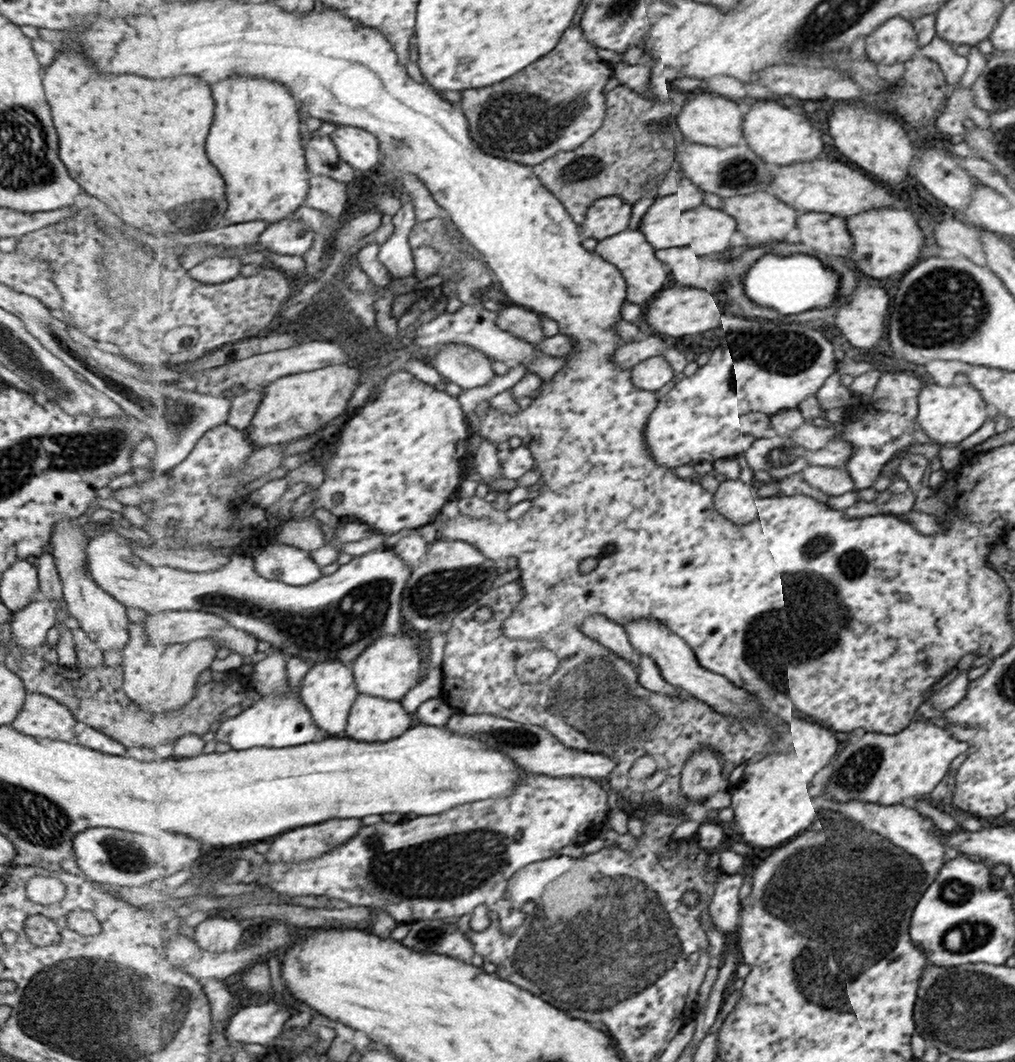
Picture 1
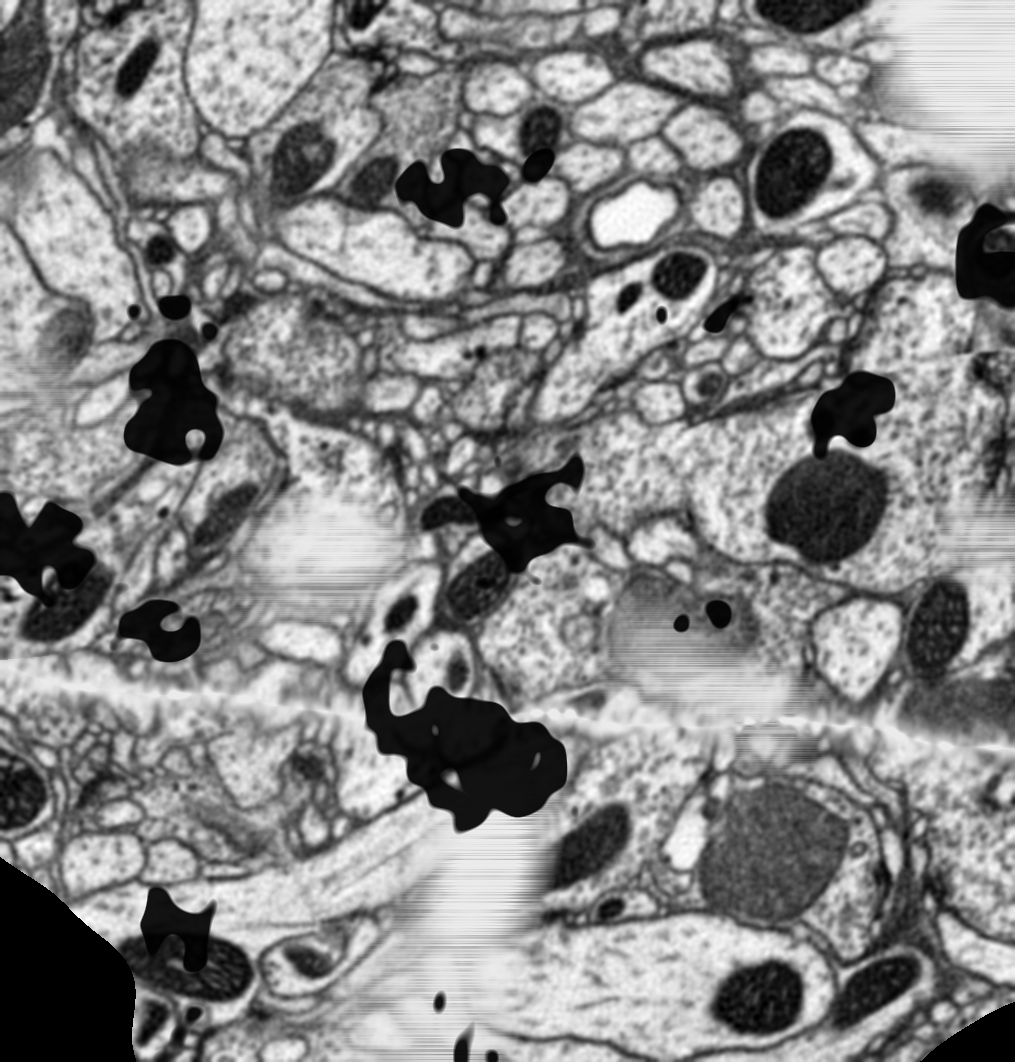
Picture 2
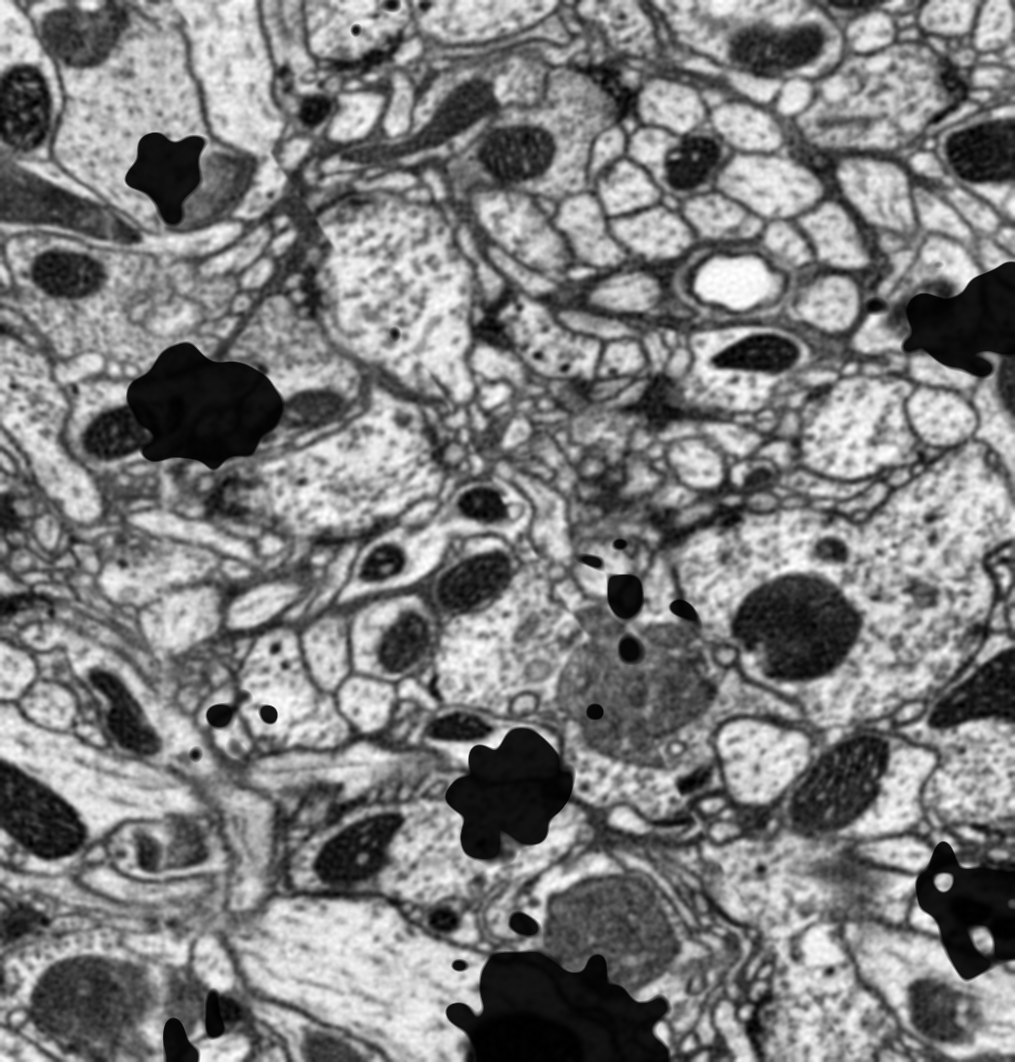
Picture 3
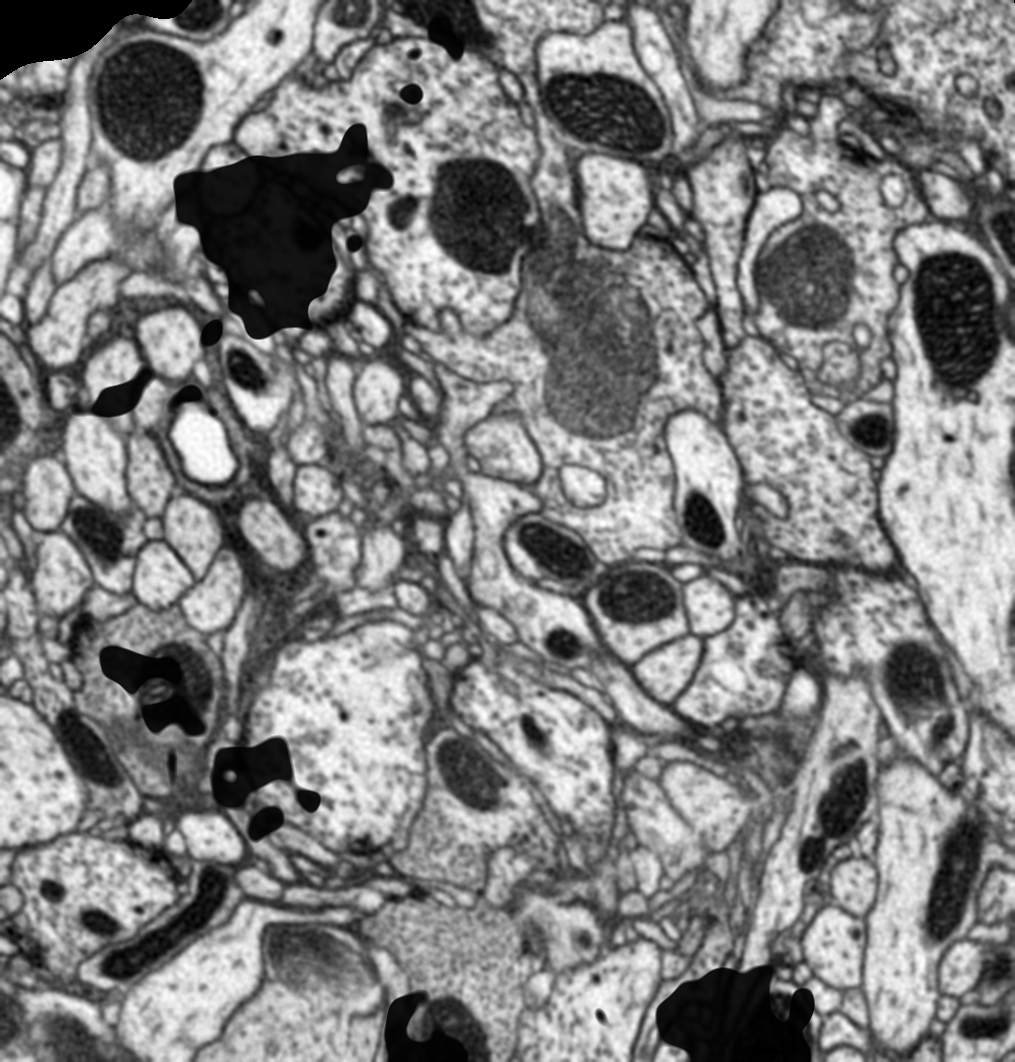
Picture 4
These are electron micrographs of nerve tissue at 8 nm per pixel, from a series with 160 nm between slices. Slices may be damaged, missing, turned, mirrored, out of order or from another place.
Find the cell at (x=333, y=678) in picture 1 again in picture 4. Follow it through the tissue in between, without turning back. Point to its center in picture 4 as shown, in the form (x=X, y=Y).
(x=664, y=671)

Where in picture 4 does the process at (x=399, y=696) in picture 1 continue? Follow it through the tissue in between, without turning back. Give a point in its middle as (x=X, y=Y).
(x=635, y=608)

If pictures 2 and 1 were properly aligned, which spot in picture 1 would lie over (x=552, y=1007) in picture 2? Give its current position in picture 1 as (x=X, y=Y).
(x=339, y=997)

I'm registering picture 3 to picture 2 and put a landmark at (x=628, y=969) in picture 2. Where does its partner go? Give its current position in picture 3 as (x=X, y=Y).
(x=430, y=988)

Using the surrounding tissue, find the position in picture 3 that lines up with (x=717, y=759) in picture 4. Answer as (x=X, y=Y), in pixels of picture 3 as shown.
(x=220, y=634)

